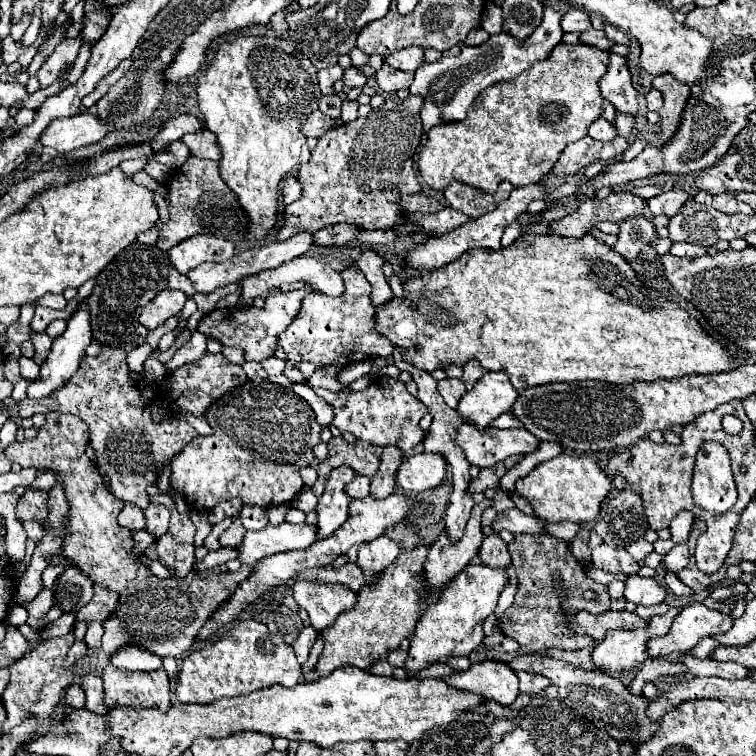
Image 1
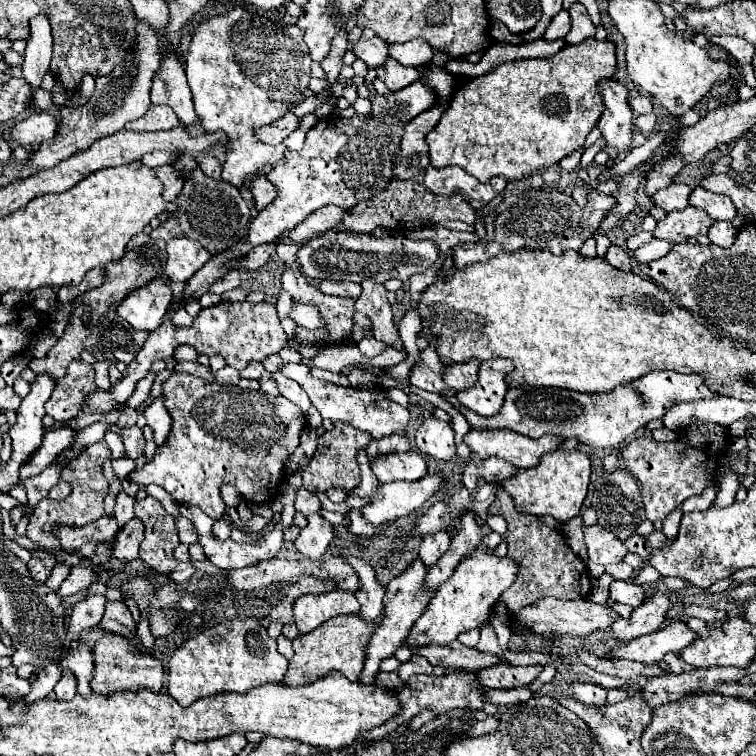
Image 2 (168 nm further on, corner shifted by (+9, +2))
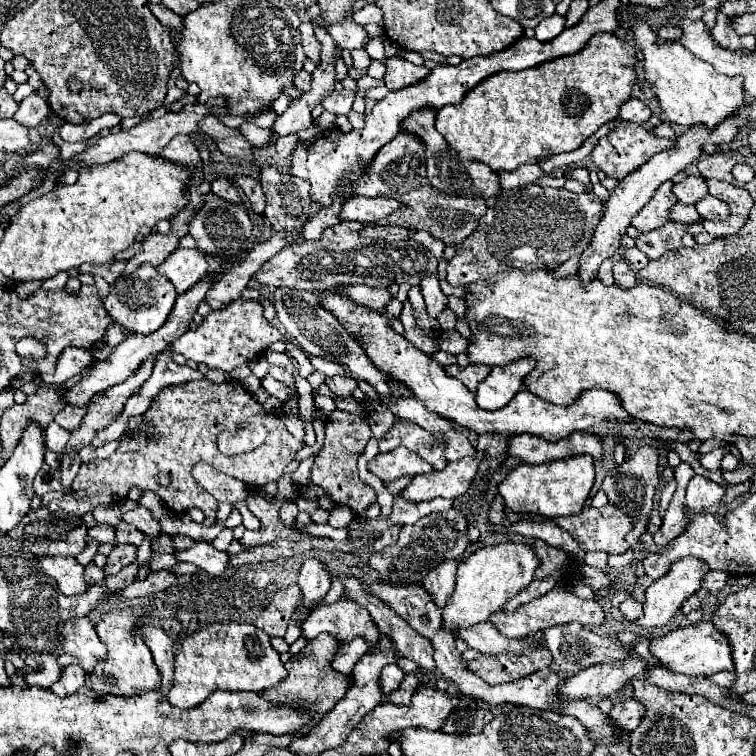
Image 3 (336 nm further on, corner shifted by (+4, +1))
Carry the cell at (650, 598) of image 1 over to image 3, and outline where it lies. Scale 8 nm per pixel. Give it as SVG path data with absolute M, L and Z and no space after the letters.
M628 598L628 600L624 600L620 604L620 610L622 610L622 614L624 614L624 618L628 622L634 622L642 614L642 604L638 600L634 600L634 598Z

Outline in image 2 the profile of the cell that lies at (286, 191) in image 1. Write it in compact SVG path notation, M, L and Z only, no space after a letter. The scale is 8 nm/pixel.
M261 175L261 177L253 179L251 195L253 195L253 201L255 201L255 209L263 209L265 205L269 205L277 197L277 189L267 177Z

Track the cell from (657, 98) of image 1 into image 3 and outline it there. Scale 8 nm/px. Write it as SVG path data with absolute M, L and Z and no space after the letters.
M630 98L622 104L620 108L620 118L628 120L628 122L636 122L636 124L644 124L648 118L652 116L652 110L640 102L638 98Z

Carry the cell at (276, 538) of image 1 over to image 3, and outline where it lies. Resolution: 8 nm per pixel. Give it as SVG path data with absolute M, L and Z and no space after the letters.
M196 542L192 548L176 552L180 562L192 562L198 568L210 572L212 576L218 576L222 572L228 570L228 562L230 562L230 554L216 550L212 546L212 542Z

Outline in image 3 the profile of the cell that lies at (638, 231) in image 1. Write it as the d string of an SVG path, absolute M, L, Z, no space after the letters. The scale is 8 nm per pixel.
M624 258L614 262L614 280L622 288L630 288L636 284L636 272L630 268L630 264Z

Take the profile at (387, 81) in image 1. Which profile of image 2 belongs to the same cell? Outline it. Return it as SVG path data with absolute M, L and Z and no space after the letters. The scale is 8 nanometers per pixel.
M389 57L377 69L377 75L387 85L389 91L399 91L399 89L411 85L415 79L419 79L419 71L415 67L405 67L405 65L397 63L393 57Z

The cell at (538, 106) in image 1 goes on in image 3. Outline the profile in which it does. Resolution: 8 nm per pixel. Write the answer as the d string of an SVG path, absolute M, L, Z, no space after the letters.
M600 32L594 34L576 54L568 54L522 72L502 72L486 78L464 96L462 104L438 110L436 130L460 158L484 162L492 168L492 172L512 172L522 164L540 164L546 158L580 148L582 142L596 134L602 124L618 118L620 106L630 98L630 90L636 80L634 64L636 54L632 44L616 38L614 34Z

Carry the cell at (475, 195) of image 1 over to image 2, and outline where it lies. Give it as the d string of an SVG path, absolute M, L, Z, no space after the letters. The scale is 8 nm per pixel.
M433 167L425 169L425 187L437 195L463 195L473 209L483 209L493 197L501 195L507 185L505 177L493 177L489 183L479 183L475 177L459 167Z

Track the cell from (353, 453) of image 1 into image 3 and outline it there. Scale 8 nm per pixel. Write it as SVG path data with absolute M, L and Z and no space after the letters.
M334 410L326 420L326 438L324 448L318 452L316 462L312 466L312 482L322 486L332 502L346 504L352 508L356 518L362 518L362 512L376 502L376 492L372 486L364 484L356 472L356 460L364 452L368 440L372 438L372 430L364 416L350 414L344 410Z

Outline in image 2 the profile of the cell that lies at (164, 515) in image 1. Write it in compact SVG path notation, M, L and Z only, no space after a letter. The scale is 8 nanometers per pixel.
M131 519L121 533L117 535L117 545L113 549L113 557L119 561L133 561L139 557L139 545L143 541L143 523L139 519Z

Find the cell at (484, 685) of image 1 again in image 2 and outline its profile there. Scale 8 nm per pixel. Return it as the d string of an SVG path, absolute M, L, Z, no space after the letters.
M457 671L451 675L443 675L443 677L435 677L435 675L413 675L409 677L409 681L401 687L401 691L397 693L399 703L401 703L401 711L399 715L395 715L391 721L387 721L381 727L375 727L373 731L369 731L369 741L379 741L385 735L389 735L391 731L395 731L399 725L411 721L413 717L417 717L423 709L433 711L435 715L447 713L455 707L467 707L467 709L483 709L485 705L485 697L481 693L479 681L475 677L475 673L465 673L465 671Z

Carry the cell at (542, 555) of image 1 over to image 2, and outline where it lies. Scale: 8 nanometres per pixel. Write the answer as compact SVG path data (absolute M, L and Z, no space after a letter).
M495 487L495 501L489 507L489 515L499 513L505 517L507 529L507 557L519 563L519 575L515 583L503 591L501 601L507 605L511 617L515 617L525 605L531 605L539 597L561 597L561 599L581 599L591 591L591 579L587 573L587 565L569 549L563 535L557 533L555 527L547 527L535 515L523 515L513 509L513 499L501 489Z

